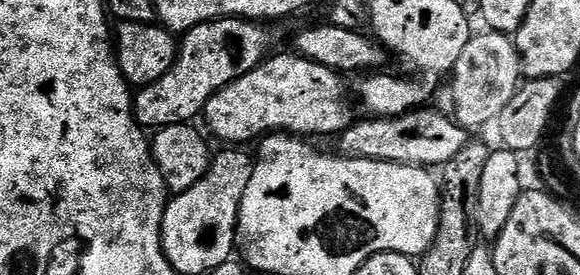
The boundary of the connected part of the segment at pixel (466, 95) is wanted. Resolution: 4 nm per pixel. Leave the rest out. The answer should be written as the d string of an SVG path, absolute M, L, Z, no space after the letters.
M484 31L476 33L464 53L457 58L451 73L440 83L436 109L450 116L455 123L468 130L474 130L487 122L494 123L505 108L517 87L516 76L521 70L518 48L510 35L501 32Z

